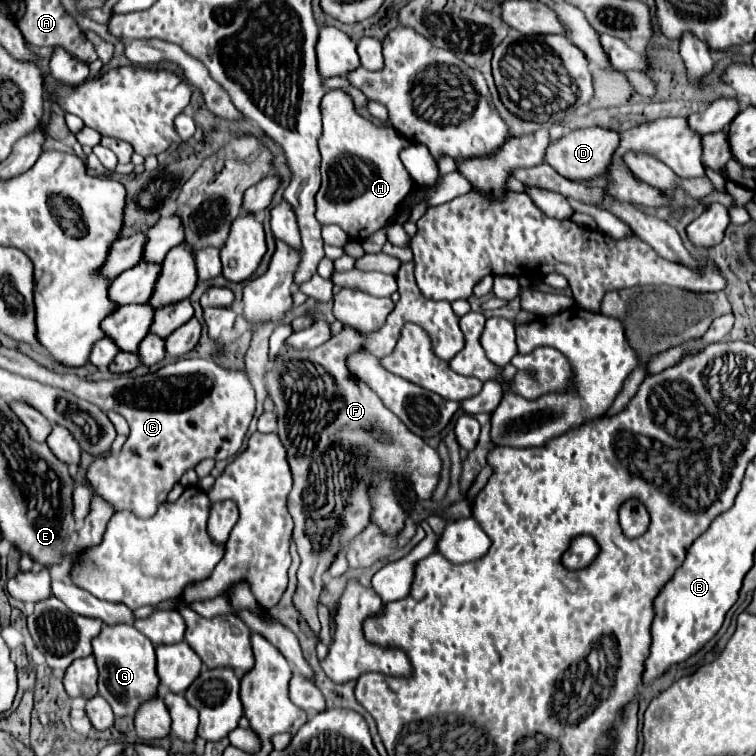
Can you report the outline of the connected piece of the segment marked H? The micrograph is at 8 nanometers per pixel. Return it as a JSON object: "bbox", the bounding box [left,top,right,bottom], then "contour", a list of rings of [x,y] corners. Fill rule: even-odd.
{"bbox":[315,88,413,240],"contour":[[[341,88],[329,90],[323,96],[321,114],[323,136],[319,138],[319,150],[323,156],[323,184],[315,196],[315,216],[321,226],[335,224],[351,240],[365,240],[385,224],[403,198],[413,190],[413,178],[399,160],[399,152],[409,146],[409,140],[399,136],[395,128],[373,126],[361,118],[355,112],[351,96]]]}

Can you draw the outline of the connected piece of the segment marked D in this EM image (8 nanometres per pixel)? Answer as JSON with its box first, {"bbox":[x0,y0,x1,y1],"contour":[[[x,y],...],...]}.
{"bbox":[545,128,617,180],"contour":[[[587,128],[575,130],[563,136],[557,142],[551,142],[545,152],[545,162],[563,178],[569,180],[593,180],[607,170],[611,154],[617,148],[617,132],[603,130],[603,128]]]}

